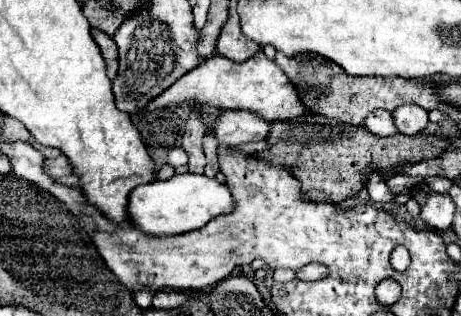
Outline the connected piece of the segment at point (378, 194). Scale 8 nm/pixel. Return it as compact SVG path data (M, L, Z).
M372 171L372 173L368 173L368 179L366 179L364 187L366 187L366 191L368 191L368 195L370 195L370 199L372 199L374 203L396 201L396 203L404 205L404 203L410 199L410 195L392 195L390 189L386 187L384 175L382 175L380 171Z

